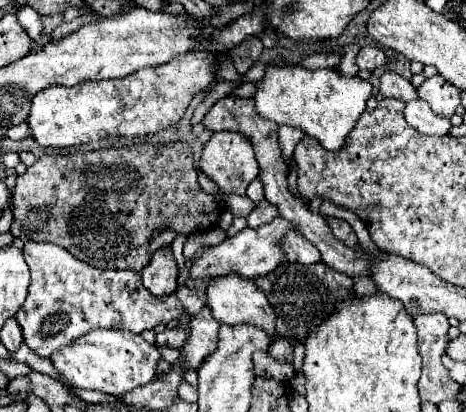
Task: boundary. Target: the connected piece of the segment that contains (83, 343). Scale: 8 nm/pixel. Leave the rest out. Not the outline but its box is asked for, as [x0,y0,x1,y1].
[50,328,160,396]

